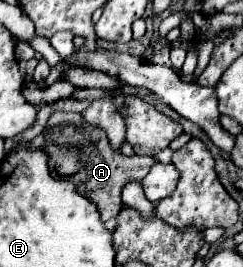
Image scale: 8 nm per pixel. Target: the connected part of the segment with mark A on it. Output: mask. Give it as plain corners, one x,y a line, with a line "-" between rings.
53,113
49,117
47,127
43,129
41,135
37,135
31,141
33,149
43,149
47,151
51,157
59,157
65,149
77,149
79,153
79,173
73,175
73,183
77,185
77,191
81,195
85,195
87,199
91,199
93,203
97,203
101,217
107,221
111,217
117,215
117,211
121,209
121,187
129,181
129,179
137,179
141,181
147,171
157,163
155,157
125,157
117,151
113,151
109,147
109,139
105,139
103,131
97,131
97,127
89,127
89,123
85,123
81,119
79,113

